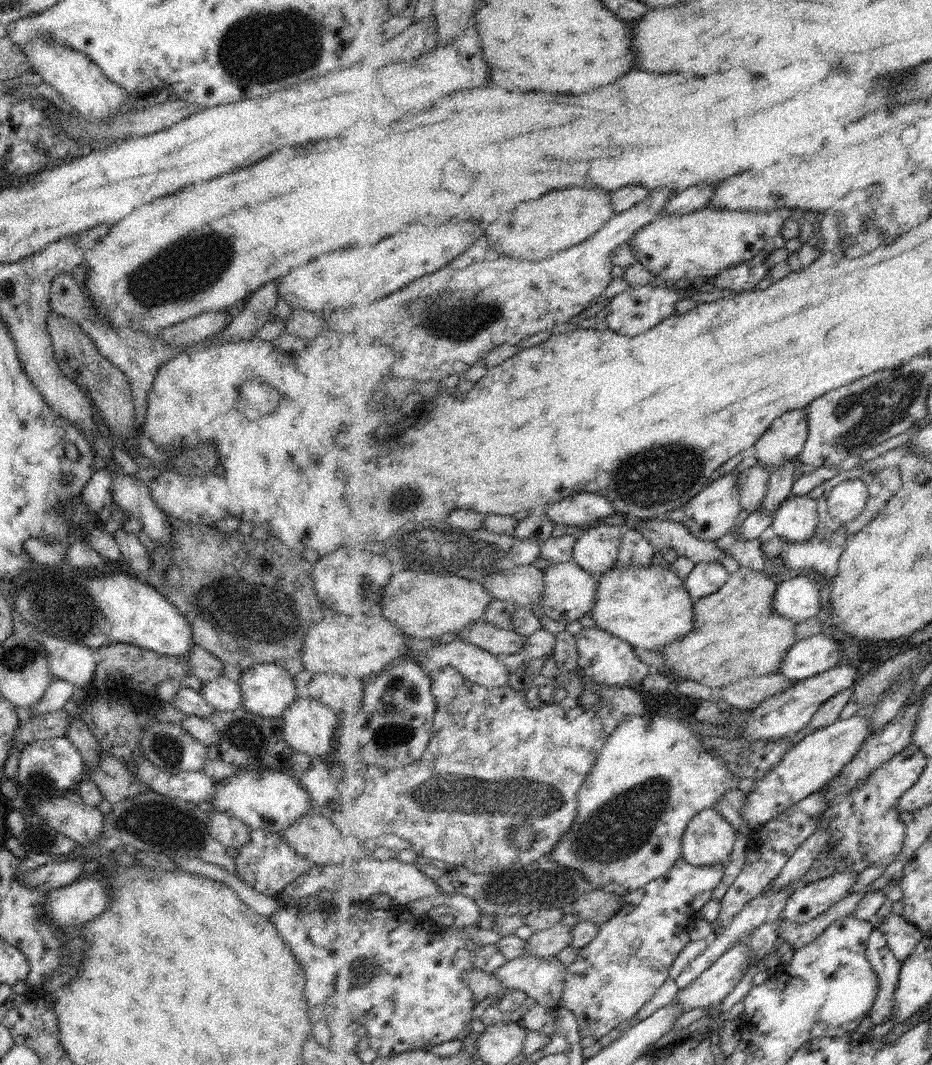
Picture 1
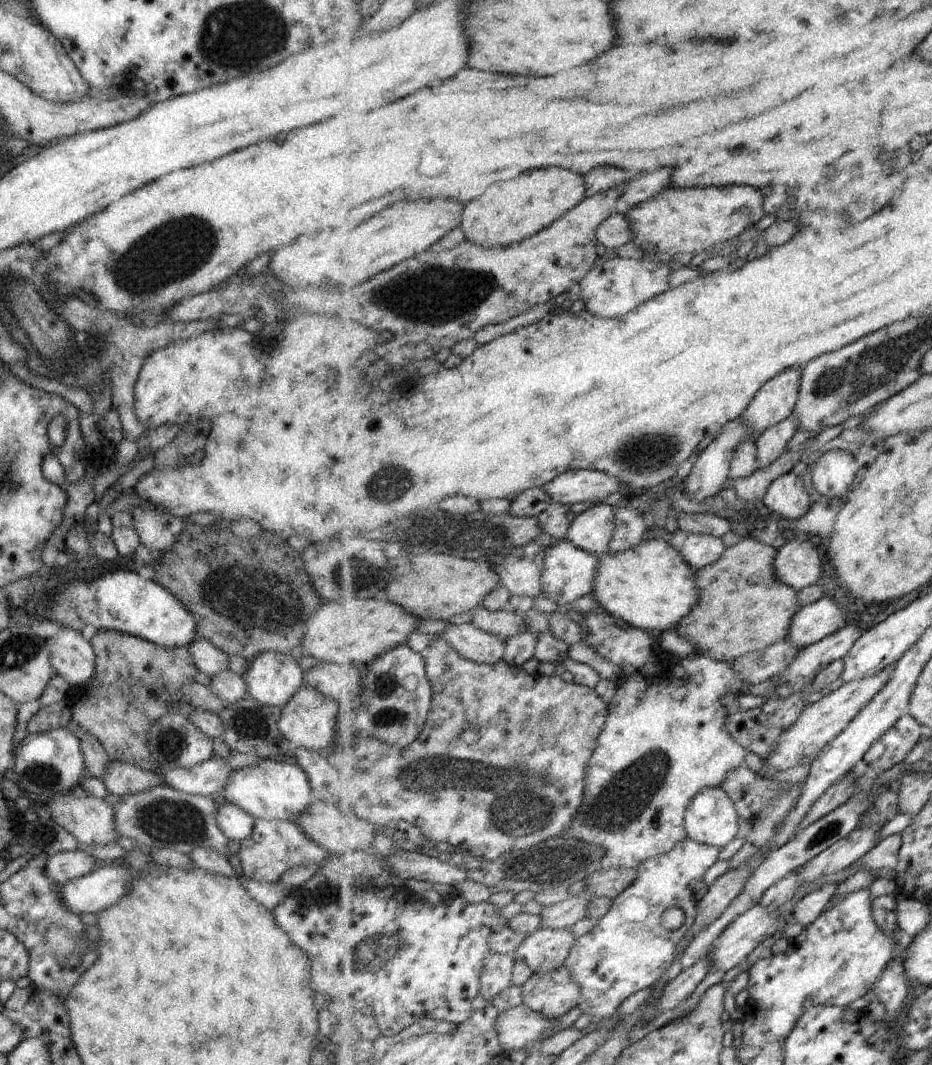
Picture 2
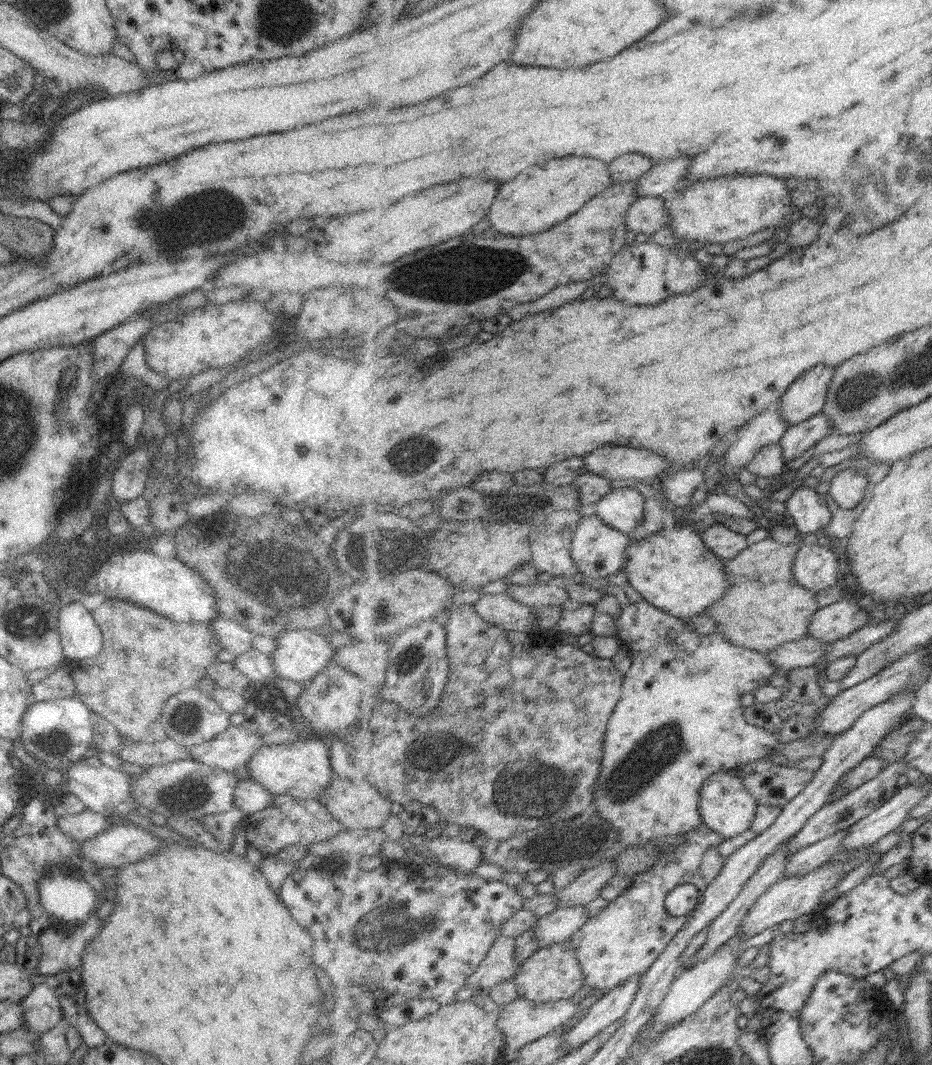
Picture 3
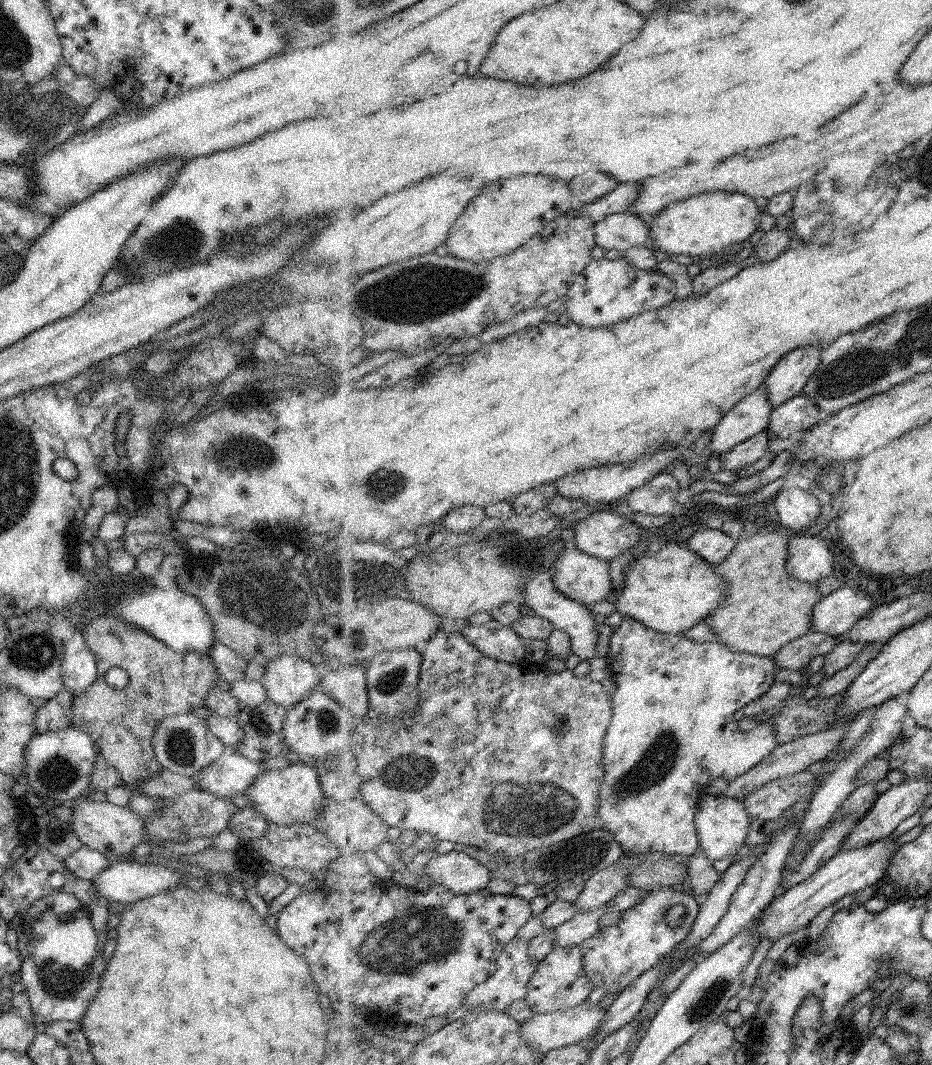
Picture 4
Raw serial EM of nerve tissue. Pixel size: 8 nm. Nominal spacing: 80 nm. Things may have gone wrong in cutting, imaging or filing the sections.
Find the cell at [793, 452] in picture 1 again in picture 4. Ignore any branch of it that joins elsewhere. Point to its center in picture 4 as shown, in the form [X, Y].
[789, 379]

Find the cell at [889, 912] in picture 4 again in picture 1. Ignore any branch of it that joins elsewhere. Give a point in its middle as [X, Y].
[830, 987]

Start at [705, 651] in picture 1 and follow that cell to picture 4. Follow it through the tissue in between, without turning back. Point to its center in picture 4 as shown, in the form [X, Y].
[768, 608]

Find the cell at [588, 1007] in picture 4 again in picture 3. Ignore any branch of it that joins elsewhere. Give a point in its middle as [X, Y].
[523, 1021]

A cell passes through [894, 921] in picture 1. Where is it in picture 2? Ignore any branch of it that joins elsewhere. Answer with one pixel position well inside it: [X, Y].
[913, 916]

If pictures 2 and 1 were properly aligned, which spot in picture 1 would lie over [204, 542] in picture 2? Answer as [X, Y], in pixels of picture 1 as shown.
[214, 553]

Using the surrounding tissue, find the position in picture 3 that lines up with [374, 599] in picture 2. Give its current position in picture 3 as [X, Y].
[399, 572]

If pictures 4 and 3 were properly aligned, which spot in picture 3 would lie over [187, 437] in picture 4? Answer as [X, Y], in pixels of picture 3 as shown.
[200, 403]

